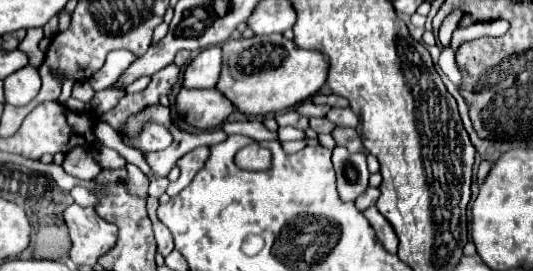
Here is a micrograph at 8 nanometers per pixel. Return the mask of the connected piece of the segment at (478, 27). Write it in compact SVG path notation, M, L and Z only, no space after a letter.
M487 20L487 22L477 22L465 30L457 30L453 34L453 48L457 50L461 42L465 40L475 40L475 38L483 38L483 36L503 36L509 30L509 22L507 20Z

